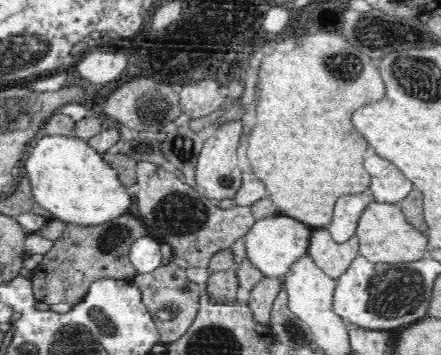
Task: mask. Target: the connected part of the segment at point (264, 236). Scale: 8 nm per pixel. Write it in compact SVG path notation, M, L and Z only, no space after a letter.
M284 214L255 219L250 232L244 235L244 246L248 260L261 270L265 276L283 278L289 266L307 252L309 226Z

